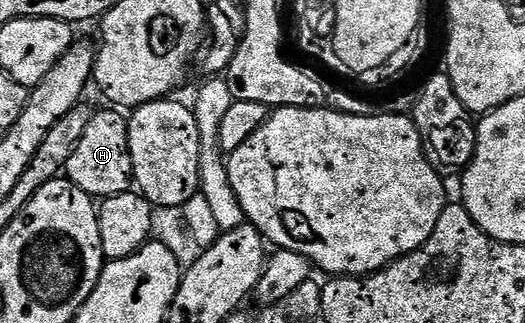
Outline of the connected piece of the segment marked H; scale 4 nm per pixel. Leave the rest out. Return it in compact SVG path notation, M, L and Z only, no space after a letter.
M97 110L92 116L86 133L78 141L66 168L67 178L87 195L103 201L112 195L120 195L133 186L132 162L128 148L128 120L119 110Z

